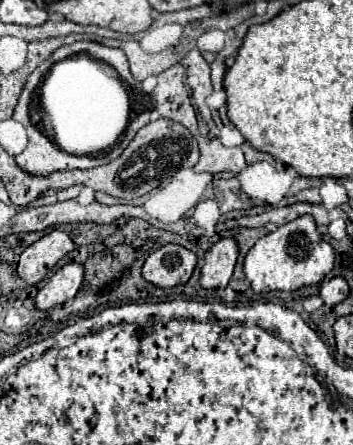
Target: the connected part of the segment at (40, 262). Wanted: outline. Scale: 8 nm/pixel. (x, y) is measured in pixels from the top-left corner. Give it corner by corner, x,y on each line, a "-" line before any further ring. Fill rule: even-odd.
54,229
22,251
16,271
28,285
36,285
72,249
74,249
74,243
68,237
68,233

